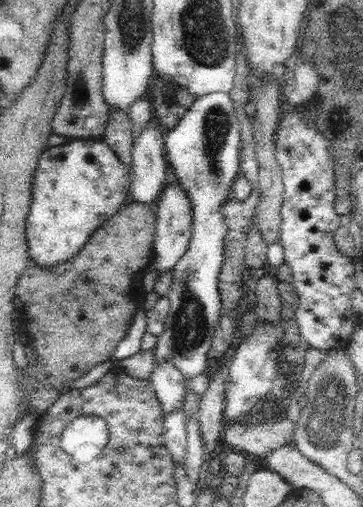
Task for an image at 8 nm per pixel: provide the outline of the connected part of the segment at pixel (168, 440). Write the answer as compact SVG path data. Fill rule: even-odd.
M177 408L164 416L164 442L175 463L184 463L187 454L186 422L183 408Z

